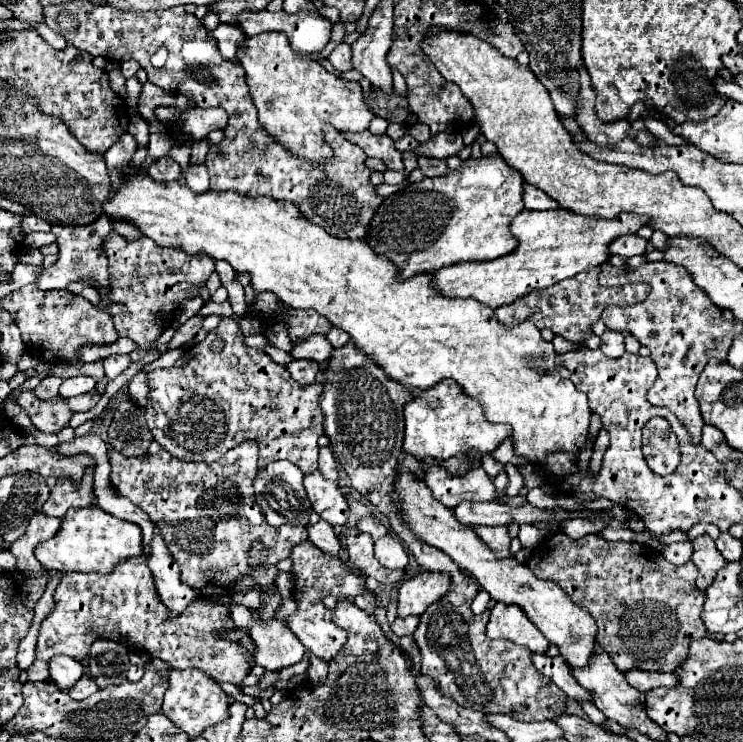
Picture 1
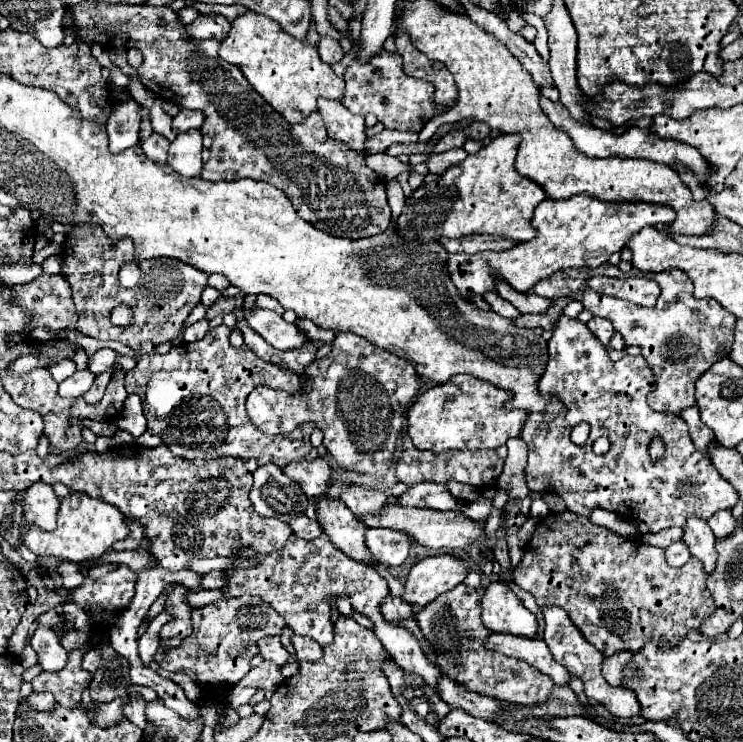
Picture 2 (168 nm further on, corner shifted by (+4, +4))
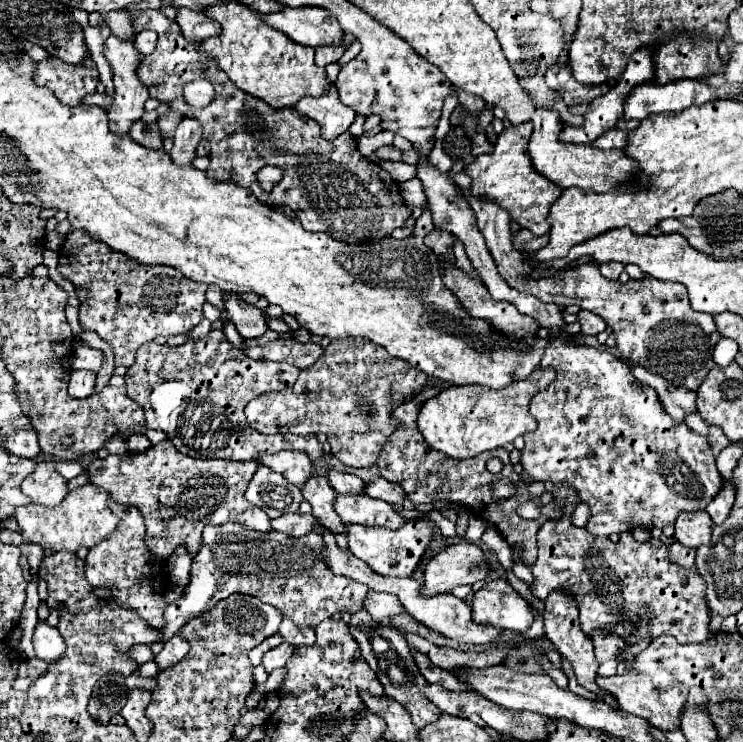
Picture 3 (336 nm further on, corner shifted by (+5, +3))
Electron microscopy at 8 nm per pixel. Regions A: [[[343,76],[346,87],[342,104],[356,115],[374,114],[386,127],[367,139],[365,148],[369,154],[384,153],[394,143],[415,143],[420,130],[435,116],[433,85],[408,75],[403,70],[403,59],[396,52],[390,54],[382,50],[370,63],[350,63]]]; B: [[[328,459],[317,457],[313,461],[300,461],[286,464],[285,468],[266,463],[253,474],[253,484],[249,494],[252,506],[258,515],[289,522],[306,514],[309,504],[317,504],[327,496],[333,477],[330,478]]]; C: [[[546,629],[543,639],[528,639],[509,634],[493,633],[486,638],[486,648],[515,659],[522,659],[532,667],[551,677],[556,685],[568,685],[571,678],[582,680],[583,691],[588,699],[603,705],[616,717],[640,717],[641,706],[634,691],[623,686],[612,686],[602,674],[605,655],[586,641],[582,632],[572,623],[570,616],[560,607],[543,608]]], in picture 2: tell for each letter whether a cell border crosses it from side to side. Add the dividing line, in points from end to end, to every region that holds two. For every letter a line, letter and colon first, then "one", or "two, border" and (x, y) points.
A: two, border (385, 129), (398, 128), (400, 130), (418, 132)
B: two, border (283, 468), (283, 471), (301, 488), (309, 503)
C: two, border (543, 639), (553, 658), (563, 666), (571, 677)

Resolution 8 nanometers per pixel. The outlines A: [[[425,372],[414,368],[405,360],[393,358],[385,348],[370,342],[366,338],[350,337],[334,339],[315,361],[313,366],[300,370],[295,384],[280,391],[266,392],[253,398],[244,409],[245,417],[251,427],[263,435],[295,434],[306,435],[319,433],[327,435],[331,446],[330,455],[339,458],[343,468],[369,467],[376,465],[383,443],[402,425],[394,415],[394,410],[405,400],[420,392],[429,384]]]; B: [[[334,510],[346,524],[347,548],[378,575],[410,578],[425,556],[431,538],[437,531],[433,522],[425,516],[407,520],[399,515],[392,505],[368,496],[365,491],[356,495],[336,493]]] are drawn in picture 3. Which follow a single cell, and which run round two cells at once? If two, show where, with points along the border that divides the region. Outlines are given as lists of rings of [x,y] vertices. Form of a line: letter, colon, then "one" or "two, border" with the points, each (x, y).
A: one
B: two, border (408, 521), (395, 528), (359, 523), (346, 524)

